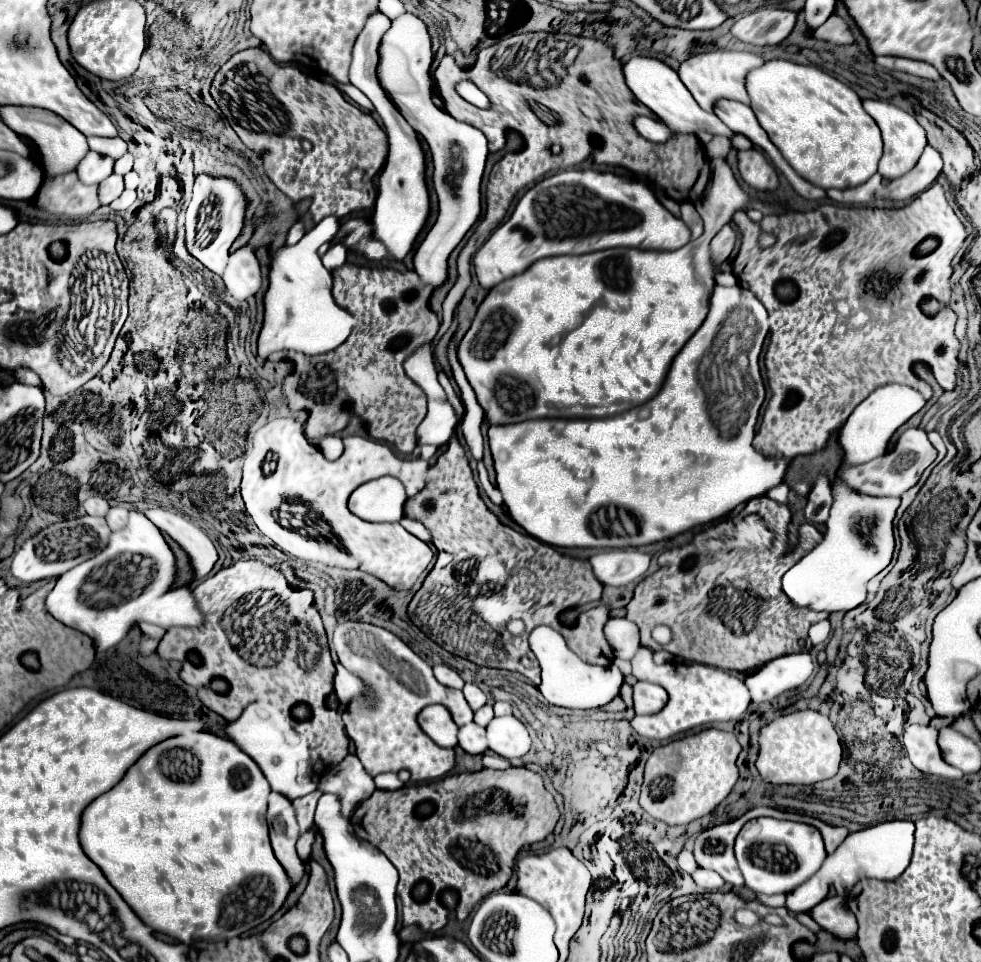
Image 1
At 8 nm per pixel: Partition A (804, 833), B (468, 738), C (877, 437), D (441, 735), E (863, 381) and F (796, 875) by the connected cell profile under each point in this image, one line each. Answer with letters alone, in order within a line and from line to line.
A F
B
C
D
E

